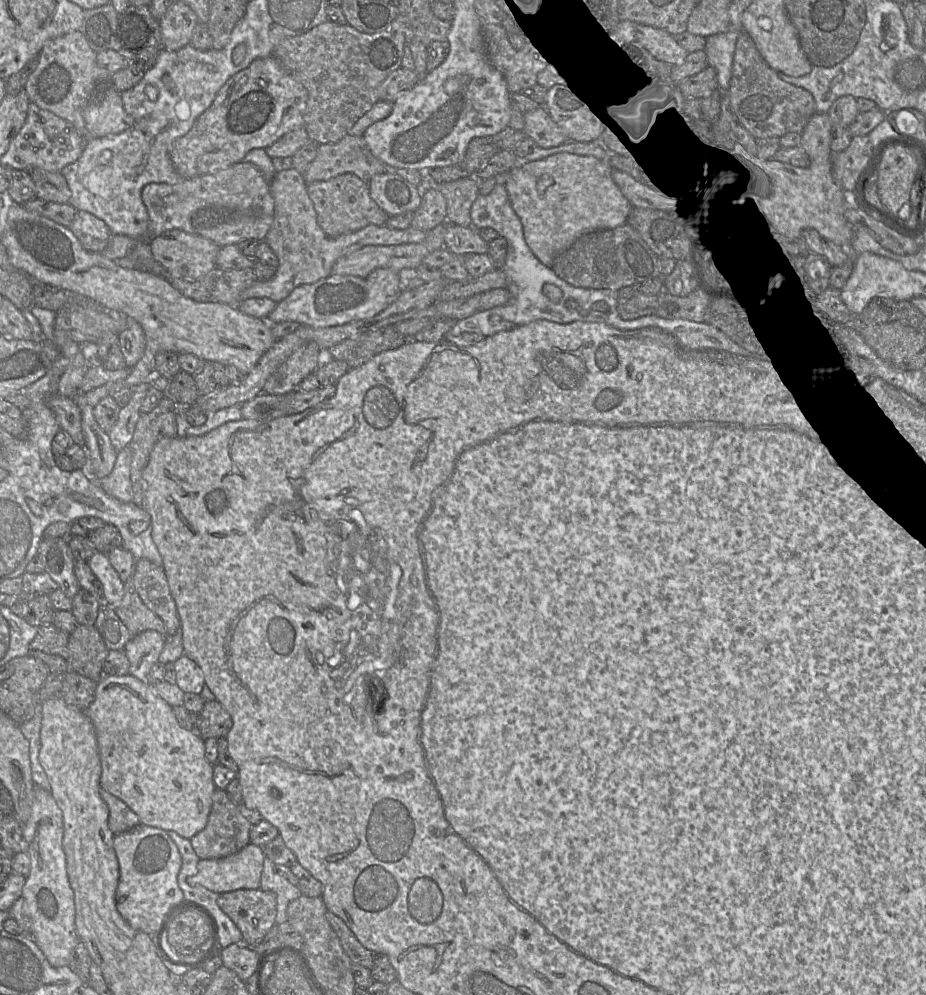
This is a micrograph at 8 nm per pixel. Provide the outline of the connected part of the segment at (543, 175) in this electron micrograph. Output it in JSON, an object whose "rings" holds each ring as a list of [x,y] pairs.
{"rings":[[[560,152],[541,160],[522,162],[507,173],[506,189],[511,205],[522,222],[525,241],[545,266],[552,267],[554,261],[580,237],[627,223],[633,206],[615,184],[612,171],[613,167],[608,162],[594,156]]]}

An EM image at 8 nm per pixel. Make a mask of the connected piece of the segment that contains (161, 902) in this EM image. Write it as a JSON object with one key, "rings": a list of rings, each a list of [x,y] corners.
{"rings":[[[143,824],[116,834],[113,847],[119,863],[117,910],[133,929],[148,935],[160,934],[169,909],[184,899],[178,885],[182,865],[178,847],[165,830]]]}

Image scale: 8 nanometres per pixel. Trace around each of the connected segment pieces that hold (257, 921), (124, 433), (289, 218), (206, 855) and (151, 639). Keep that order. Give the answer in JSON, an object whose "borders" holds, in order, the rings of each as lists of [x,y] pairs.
{"borders":[[[[239,889],[223,893],[217,900],[221,910],[232,920],[243,935],[247,945],[257,945],[276,925],[277,898],[272,891]]],[[[150,381],[141,383],[133,388],[133,394],[128,404],[120,409],[118,419],[109,430],[108,436],[118,452],[129,445],[140,416],[140,407],[149,388]]],[[[295,168],[276,172],[270,181],[274,199],[274,220],[263,241],[273,250],[278,259],[274,277],[268,281],[256,281],[242,293],[242,300],[269,298],[281,302],[298,286],[312,284],[332,274],[332,267],[342,256],[369,245],[399,245],[419,243],[429,231],[412,227],[398,230],[387,225],[368,225],[355,232],[338,237],[328,237],[317,222],[317,213],[307,193],[303,174]]],[[[216,788],[207,824],[190,841],[200,859],[225,858],[251,843],[252,826],[227,791]]],[[[146,630],[134,635],[124,646],[129,660],[129,674],[150,681],[149,673],[165,645],[166,637],[155,630]]]]}

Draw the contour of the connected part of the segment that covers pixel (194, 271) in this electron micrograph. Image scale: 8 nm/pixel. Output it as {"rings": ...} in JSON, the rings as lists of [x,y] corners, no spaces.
{"rings":[[[173,229],[150,238],[151,253],[166,274],[195,282],[216,267],[221,247],[211,240]]]}

